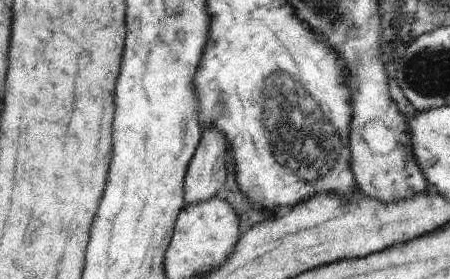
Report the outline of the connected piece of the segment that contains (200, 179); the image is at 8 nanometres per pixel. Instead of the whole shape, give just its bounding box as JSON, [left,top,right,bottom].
[185,124,227,203]

